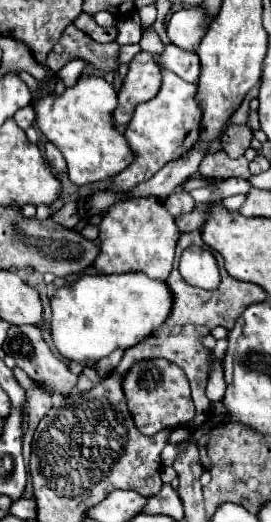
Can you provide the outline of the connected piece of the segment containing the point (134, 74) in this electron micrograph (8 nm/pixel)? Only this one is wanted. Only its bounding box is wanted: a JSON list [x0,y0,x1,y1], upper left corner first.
[115,52,161,130]

